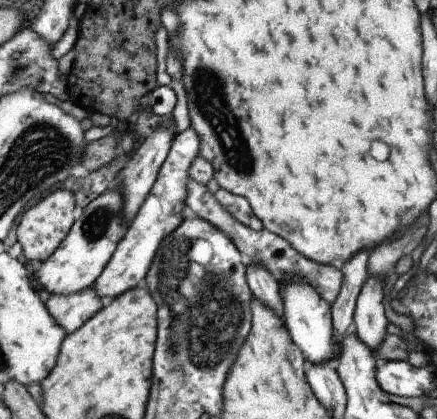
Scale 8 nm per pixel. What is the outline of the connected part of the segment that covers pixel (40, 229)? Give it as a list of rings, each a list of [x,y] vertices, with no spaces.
[[[58,186],[22,214],[18,228],[16,228],[17,241],[22,245],[23,254],[29,260],[30,266],[46,260],[46,257],[52,255],[62,240],[66,238],[75,221],[72,211],[76,204],[75,194],[71,190]]]

